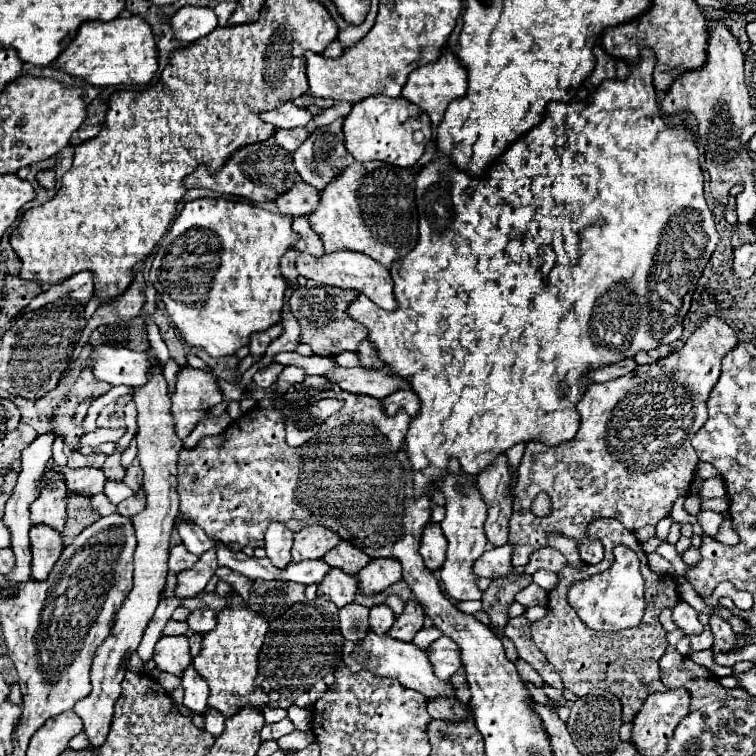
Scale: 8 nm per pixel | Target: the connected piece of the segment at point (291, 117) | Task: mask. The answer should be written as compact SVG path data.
M284 103L284 105L280 105L278 109L262 111L262 113L258 113L258 115L260 115L262 121L272 123L274 127L280 127L280 129L304 127L304 125L308 125L308 121L312 119L312 115L308 113L308 109L296 107L296 105L292 105L292 103Z

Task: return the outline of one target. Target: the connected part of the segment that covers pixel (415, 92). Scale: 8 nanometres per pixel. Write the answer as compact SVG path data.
M444 47L444 53L434 63L418 67L410 73L402 89L402 97L424 109L430 115L432 127L436 129L443 119L448 103L466 95L466 83L468 83L468 71L460 63L458 55L452 53L450 47Z

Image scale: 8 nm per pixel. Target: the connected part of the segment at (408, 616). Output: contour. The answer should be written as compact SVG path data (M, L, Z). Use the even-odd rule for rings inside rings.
M410 599L404 607L404 613L396 619L396 623L388 631L388 635L396 637L400 641L412 641L416 631L422 629L422 623L424 623L424 609L418 601Z

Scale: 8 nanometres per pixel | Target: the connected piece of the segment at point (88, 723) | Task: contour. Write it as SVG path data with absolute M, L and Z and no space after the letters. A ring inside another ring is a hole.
M148 347L150 355L150 377L148 381L134 389L134 403L138 407L138 459L144 469L144 493L146 493L146 509L132 517L138 547L134 551L134 587L126 595L116 623L112 627L110 637L98 647L92 665L92 693L86 695L82 701L74 705L74 713L84 721L84 731L90 737L90 745L102 745L106 733L110 729L114 701L120 693L120 683L126 671L126 659L130 653L136 651L142 639L142 629L146 629L146 621L154 615L158 607L162 587L166 583L166 561L170 549L170 533L174 529L176 513L178 513L178 495L176 495L176 463L178 463L178 449L182 449L182 439L174 433L174 419L170 415L170 395L166 387L166 379L162 375L162 363L156 359L152 347Z

